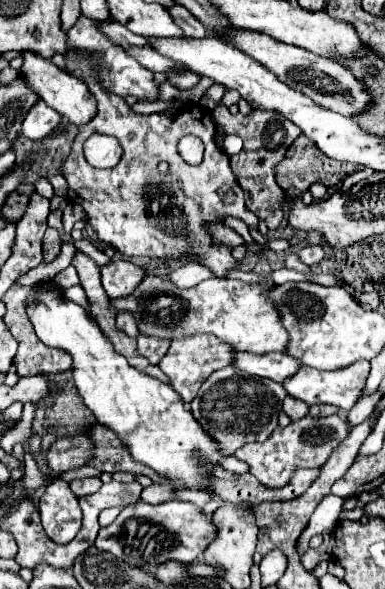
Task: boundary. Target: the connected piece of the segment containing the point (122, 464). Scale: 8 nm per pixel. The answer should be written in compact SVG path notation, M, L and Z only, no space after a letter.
M95 425L91 429L91 437L95 443L95 457L89 461L89 465L97 467L99 471L129 471L133 475L147 475L153 483L165 483L167 479L161 479L155 471L149 471L149 467L145 467L143 463L137 463L135 459L131 459L129 451L125 451L125 447L121 447L121 439L117 439L117 435L113 435L107 427L103 425Z

